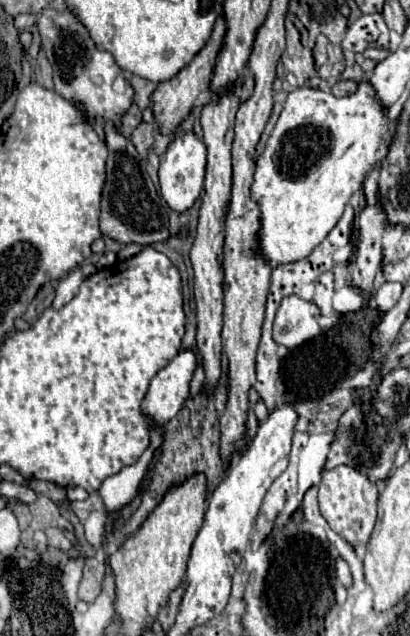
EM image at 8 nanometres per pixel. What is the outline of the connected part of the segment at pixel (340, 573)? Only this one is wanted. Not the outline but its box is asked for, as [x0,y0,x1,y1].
[334,557,352,587]

